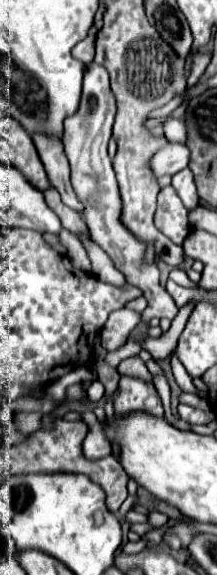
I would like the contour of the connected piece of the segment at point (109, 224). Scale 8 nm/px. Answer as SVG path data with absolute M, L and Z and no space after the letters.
M90 62L84 72L84 88L80 108L74 116L64 120L64 150L72 168L72 186L80 200L84 200L84 220L90 228L94 242L112 258L114 266L126 276L126 282L140 288L148 300L148 308L142 312L142 320L152 318L172 320L178 314L178 306L172 296L158 282L156 264L144 264L144 244L140 244L122 224L120 224L120 192L116 174L112 170L112 158L108 156L108 140L112 136L112 124L116 116L116 98L110 90L108 70L102 64Z

